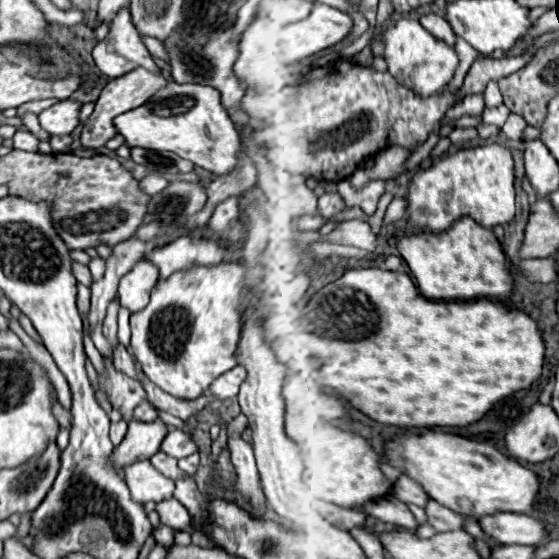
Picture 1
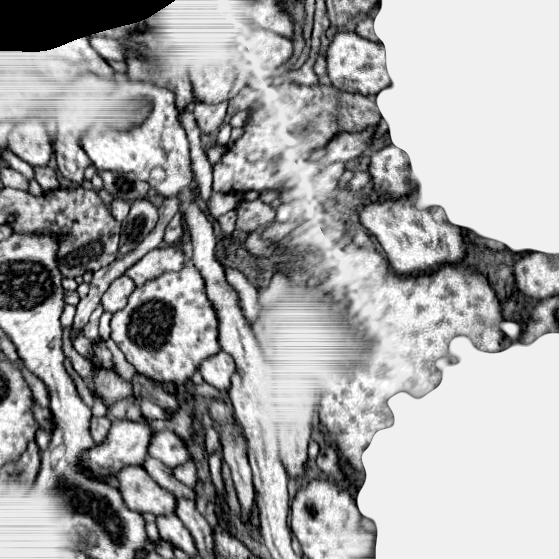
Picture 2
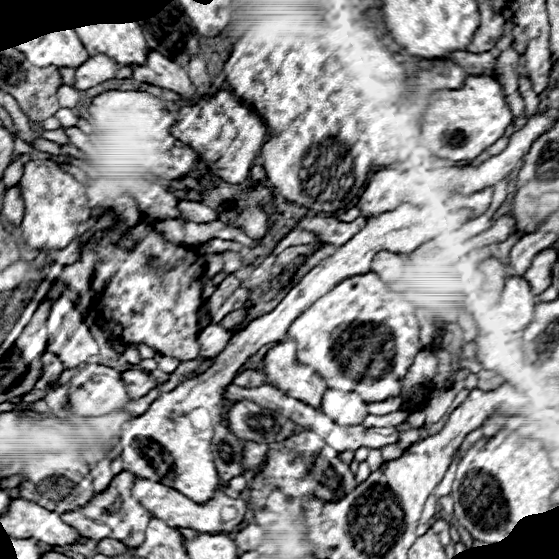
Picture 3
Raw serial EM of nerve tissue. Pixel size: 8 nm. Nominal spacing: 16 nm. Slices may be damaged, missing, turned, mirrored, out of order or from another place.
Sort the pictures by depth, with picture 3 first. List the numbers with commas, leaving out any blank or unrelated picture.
3, 2, 1

